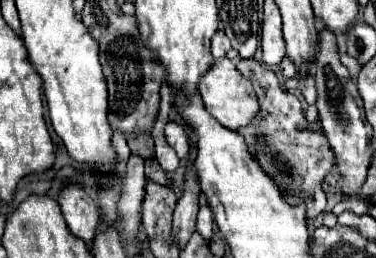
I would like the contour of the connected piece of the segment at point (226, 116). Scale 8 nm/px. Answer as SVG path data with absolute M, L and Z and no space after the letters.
M222 59L216 61L212 65L212 69L200 79L200 95L204 101L206 111L218 121L222 123L226 129L240 129L246 123L250 123L250 119L254 119L254 115L258 115L258 97L254 95L254 85L244 79L244 75L236 69L236 65L230 59Z

